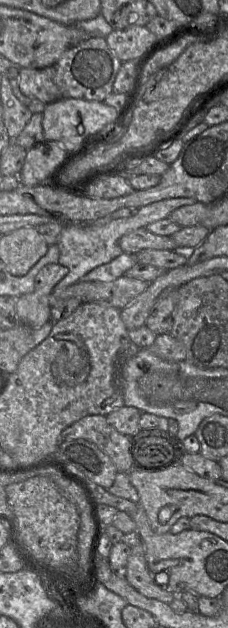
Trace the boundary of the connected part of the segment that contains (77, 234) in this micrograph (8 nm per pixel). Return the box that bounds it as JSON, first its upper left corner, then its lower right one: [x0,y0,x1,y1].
[53,198,197,297]

